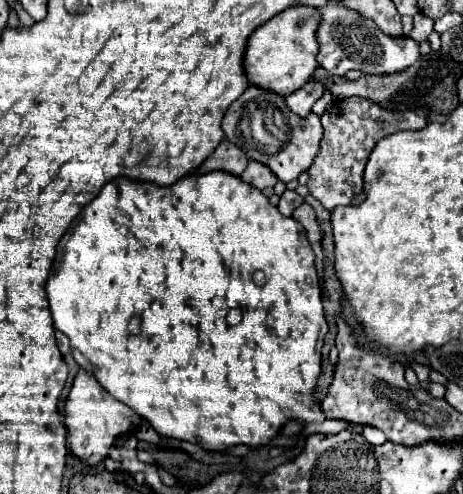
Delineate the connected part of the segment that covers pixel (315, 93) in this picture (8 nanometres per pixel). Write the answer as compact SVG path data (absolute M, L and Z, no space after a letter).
M309 81L309 83L305 83L301 89L297 89L295 93L287 95L287 97L285 97L285 103L287 103L287 107L289 107L295 115L305 117L307 113L311 113L313 103L315 103L321 95L323 95L323 87L319 87L319 83L315 83L315 81Z

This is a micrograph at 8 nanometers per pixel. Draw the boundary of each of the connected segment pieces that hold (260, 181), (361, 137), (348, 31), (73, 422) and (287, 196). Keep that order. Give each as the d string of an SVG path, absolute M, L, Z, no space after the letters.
M249 161L247 169L241 173L241 179L257 189L273 187L277 183L277 179L271 175L271 171L267 171L267 167L263 167L263 163L255 163L255 161Z
M343 99L327 107L327 111L321 115L321 123L325 133L321 139L321 151L315 163L309 167L307 187L309 193L323 203L325 209L333 211L339 205L349 205L351 199L363 191L363 169L377 141L403 129L423 129L427 115L425 109L391 113L387 109L375 107L375 103L367 103L365 99Z
M329 1L317 11L321 13L317 27L317 63L333 75L345 75L351 69L359 69L367 75L391 75L403 71L403 63L411 65L415 59L419 59L419 45L413 39L379 33L373 21L365 21L365 17L361 17L357 11L351 11L337 1Z
M79 369L63 407L63 425L67 429L65 447L69 455L73 455L75 459L83 461L89 467L95 467L109 457L109 449L115 445L115 441L119 437L135 433L139 423L141 423L141 417L139 415L135 417L135 411L131 411L127 405L107 395L107 391L99 387L97 379L91 373L85 373L83 369Z
M285 191L283 195L281 195L281 199L279 199L279 211L281 211L281 215L285 215L285 217L291 217L293 215L293 211L299 207L303 203L303 197L297 193L297 191Z

